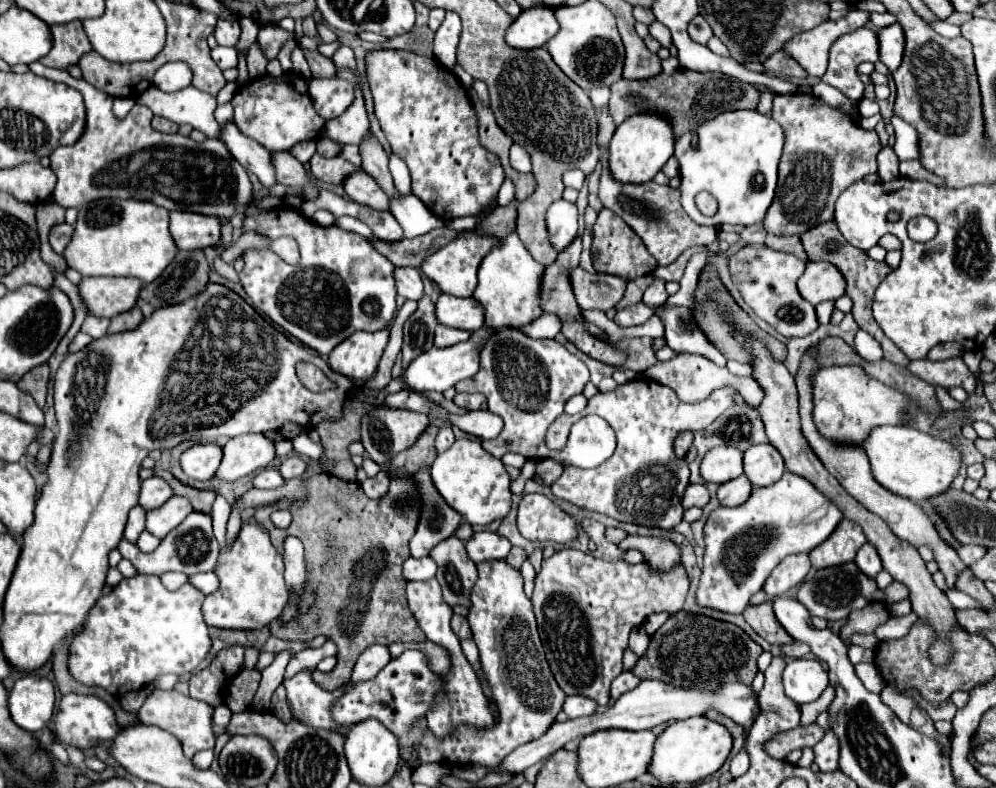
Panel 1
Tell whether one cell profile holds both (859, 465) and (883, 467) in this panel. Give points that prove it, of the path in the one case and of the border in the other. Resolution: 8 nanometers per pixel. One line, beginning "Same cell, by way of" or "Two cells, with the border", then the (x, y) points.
Two cells, with the border (862, 447), (868, 454), (874, 477), (888, 491), (893, 491), (896, 495), (907, 497), (916, 503), (921, 503)

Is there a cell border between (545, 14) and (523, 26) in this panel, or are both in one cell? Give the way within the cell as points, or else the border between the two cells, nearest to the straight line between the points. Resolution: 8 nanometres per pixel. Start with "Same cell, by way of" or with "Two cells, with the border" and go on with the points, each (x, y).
Same cell, by way of (534, 18)

